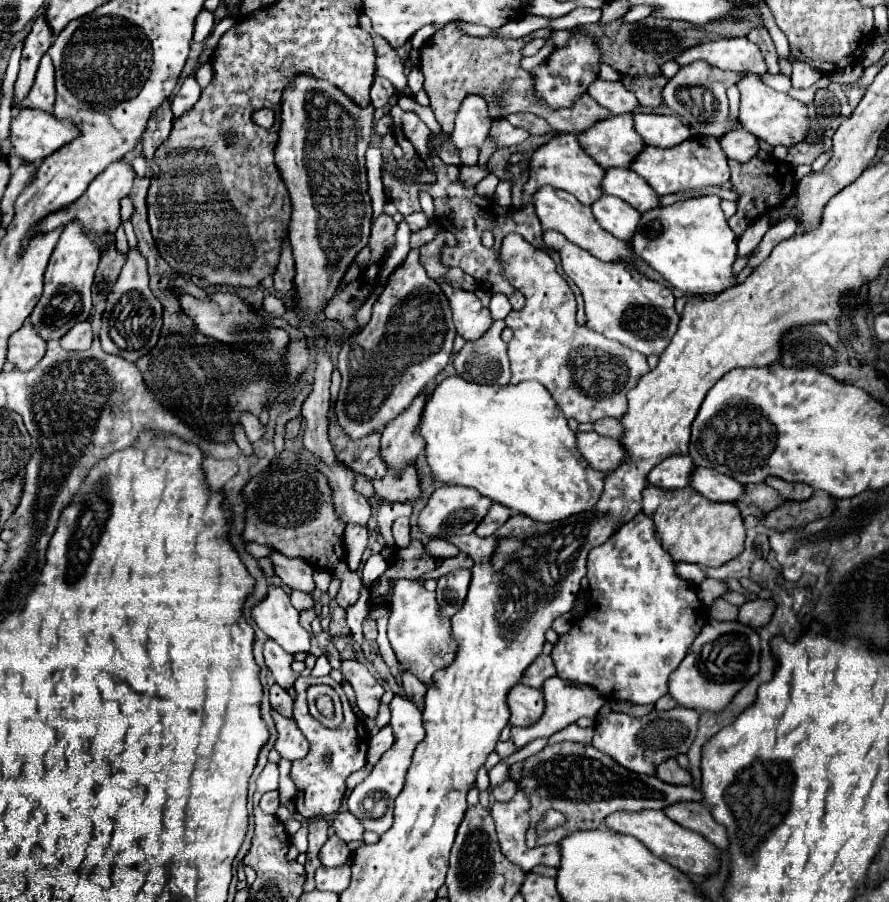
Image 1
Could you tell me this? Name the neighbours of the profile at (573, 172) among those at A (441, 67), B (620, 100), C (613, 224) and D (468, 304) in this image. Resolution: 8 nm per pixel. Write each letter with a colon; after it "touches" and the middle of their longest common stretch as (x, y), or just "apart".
A: touches (566, 133)
B: apart
C: touches (597, 199)
D: apart

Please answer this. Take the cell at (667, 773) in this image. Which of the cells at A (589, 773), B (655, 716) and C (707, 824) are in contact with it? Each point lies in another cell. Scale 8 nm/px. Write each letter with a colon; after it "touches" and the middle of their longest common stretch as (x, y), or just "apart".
A: touches (669, 783)
B: touches (661, 763)
C: apart

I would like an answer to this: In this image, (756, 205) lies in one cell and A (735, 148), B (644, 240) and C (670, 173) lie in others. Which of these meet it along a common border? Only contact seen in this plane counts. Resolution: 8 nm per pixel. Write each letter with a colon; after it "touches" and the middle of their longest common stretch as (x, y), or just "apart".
A: touches (742, 162)
B: touches (731, 228)
C: touches (729, 170)

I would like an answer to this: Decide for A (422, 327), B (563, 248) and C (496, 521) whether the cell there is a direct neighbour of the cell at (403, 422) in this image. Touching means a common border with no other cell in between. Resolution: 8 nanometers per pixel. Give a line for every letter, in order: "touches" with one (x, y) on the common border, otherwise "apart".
A: touches (408, 406)
B: apart
C: apart

